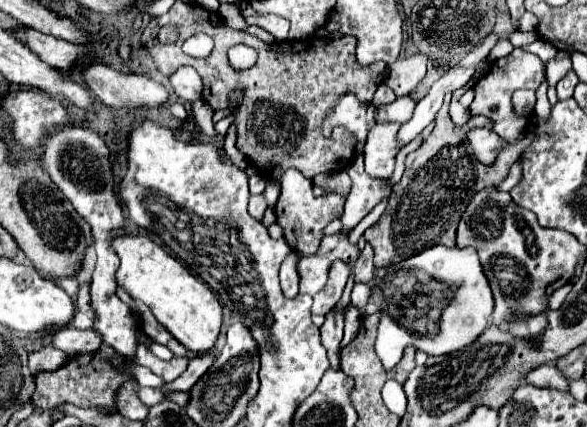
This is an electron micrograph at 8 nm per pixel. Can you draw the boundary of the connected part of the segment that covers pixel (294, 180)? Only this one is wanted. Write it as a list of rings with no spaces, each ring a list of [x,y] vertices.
[[[287,169],[281,179],[281,195],[275,205],[275,215],[277,215],[277,225],[283,229],[285,241],[291,245],[291,249],[297,249],[301,257],[317,253],[321,239],[323,239],[323,229],[333,221],[339,219],[343,213],[347,195],[339,193],[325,193],[323,197],[315,197],[311,189],[311,181],[305,179],[297,169]]]

